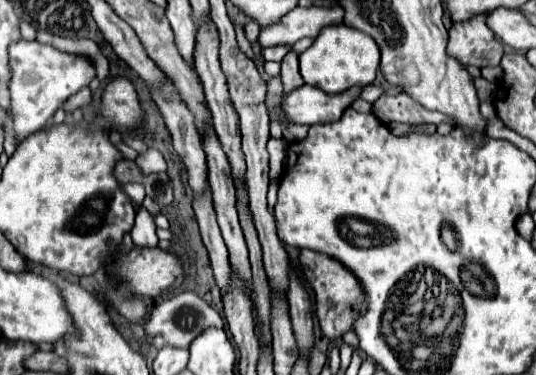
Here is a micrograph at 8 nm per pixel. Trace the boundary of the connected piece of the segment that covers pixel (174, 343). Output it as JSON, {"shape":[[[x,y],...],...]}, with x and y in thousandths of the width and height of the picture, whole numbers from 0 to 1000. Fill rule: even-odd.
{"shape":[[[345,776],[345,781],[334,781],[334,787],[319,792],[319,797],[304,803],[300,813],[293,813],[285,824],[285,835],[282,835],[271,877],[285,899],[285,925],[300,931],[308,920],[319,920],[319,925],[353,925],[356,909],[360,909],[360,899],[371,899],[390,872],[416,877],[420,872],[416,845],[382,797],[375,797],[371,787],[364,787],[356,776]]]}

